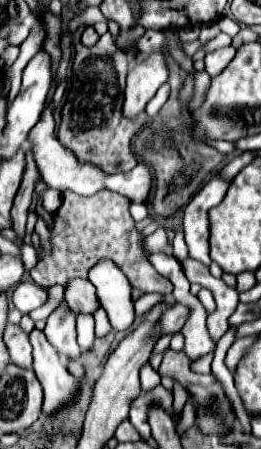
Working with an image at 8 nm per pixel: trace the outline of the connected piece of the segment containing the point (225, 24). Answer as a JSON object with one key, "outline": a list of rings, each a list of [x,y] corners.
{"outline":[[[221,17],[219,21],[217,21],[217,25],[219,25],[219,29],[223,31],[223,33],[227,33],[227,35],[237,35],[237,31],[239,31],[239,23],[235,21],[235,19],[231,19],[231,17]]]}

